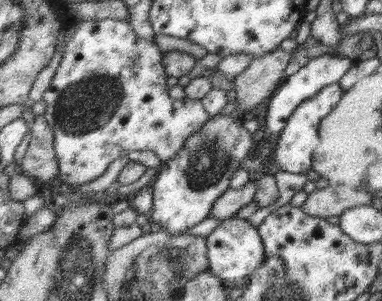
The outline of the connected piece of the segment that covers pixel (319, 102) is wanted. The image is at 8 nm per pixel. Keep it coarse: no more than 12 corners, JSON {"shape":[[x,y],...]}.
{"shape":[[339,83],[300,102],[267,162],[274,171],[306,173],[319,123],[336,107]]}

